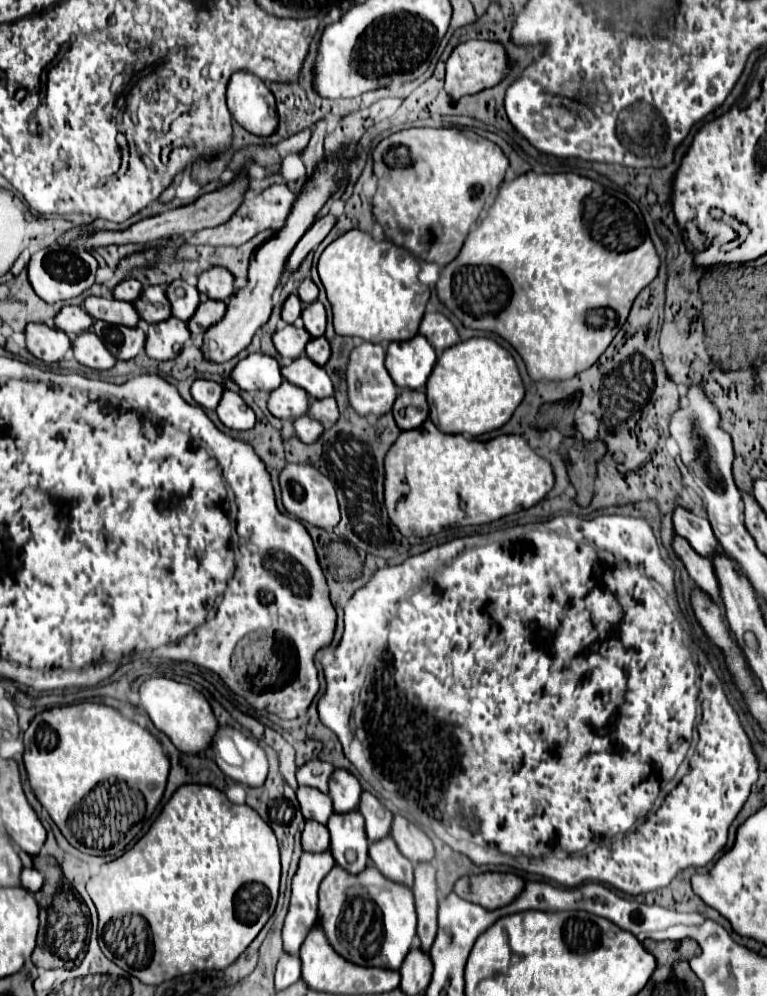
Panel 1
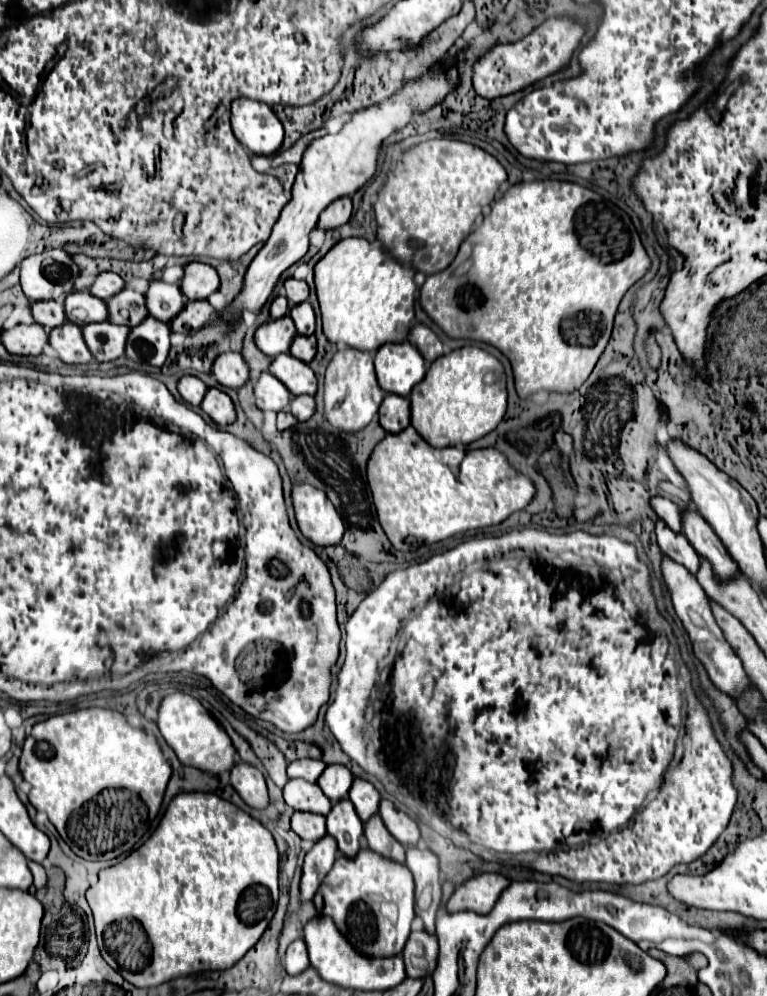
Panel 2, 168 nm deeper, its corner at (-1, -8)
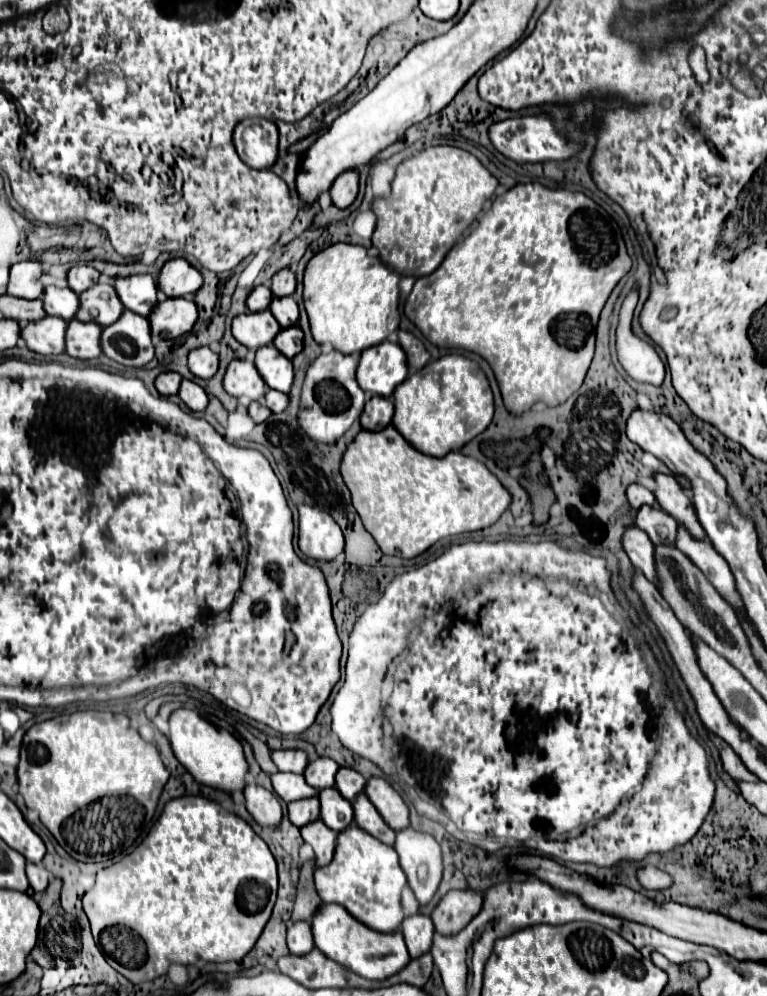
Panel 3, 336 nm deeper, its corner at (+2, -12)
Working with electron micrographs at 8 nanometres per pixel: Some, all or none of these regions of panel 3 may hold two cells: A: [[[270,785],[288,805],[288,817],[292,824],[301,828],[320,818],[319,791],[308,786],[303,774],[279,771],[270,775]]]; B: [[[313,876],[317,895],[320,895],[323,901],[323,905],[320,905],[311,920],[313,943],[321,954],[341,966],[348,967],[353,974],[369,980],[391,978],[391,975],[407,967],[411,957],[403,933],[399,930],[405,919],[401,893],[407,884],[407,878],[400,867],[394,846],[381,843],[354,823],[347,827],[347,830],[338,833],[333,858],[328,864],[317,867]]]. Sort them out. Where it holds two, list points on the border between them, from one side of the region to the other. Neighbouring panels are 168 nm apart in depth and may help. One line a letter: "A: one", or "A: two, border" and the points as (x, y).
A: two, border (316, 796), (297, 798), (287, 803)
B: two, border (323, 903), (339, 903), (358, 921), (382, 933), (398, 930)

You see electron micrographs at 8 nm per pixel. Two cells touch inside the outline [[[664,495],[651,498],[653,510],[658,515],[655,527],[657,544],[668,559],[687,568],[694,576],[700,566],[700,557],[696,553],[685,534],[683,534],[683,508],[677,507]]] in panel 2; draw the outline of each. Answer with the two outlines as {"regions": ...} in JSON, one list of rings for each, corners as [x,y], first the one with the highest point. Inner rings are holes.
{"regions":[[[[664,495],[651,498],[653,510],[659,520],[664,521],[674,533],[683,534],[683,508],[677,507],[677,501],[672,501]]],[[[657,520],[655,534],[657,544],[664,556],[683,565],[687,571],[696,576],[700,566],[700,557],[685,534],[674,533],[662,520]]]]}

